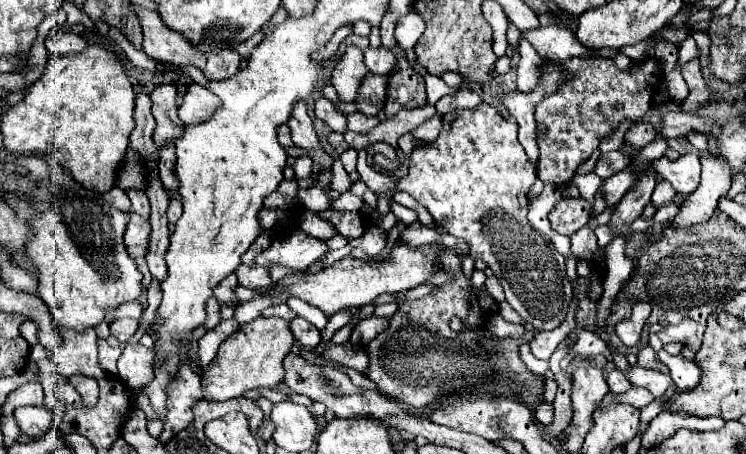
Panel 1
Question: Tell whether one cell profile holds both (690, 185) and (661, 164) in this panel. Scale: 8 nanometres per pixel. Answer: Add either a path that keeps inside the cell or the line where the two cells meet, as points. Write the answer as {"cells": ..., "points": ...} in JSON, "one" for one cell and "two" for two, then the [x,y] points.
{"cells":"one","points":[[683,186]]}

